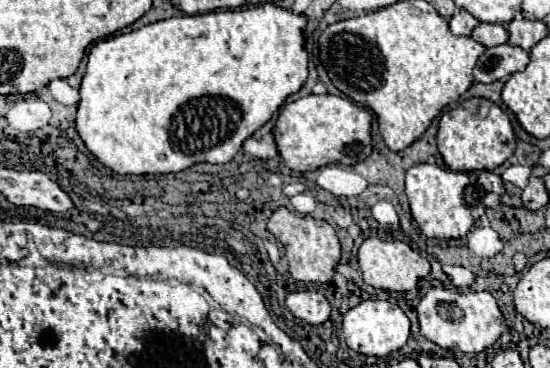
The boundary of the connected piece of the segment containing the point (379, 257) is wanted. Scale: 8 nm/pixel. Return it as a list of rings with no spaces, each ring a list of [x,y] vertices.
[[[378,236],[368,237],[360,245],[358,265],[360,265],[360,271],[362,271],[366,285],[376,287],[376,289],[384,289],[384,291],[396,291],[396,293],[412,291],[418,285],[418,281],[430,273],[428,259],[424,259],[420,253],[412,251],[410,245],[406,245],[404,241],[394,241],[389,238],[382,240]]]

